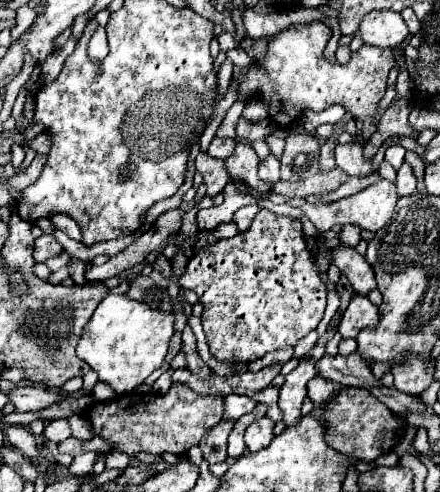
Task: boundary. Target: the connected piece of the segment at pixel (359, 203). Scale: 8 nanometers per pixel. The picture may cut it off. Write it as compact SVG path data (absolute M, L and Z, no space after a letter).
M382 179L382 181L378 181L378 183L374 183L374 185L366 187L366 189L362 189L360 193L350 195L350 197L344 197L340 201L334 201L330 205L312 205L307 203L305 199L297 197L290 198L287 203L304 210L304 213L308 215L308 219L316 225L318 231L322 231L322 225L324 225L324 229L328 229L328 227L332 227L336 223L340 223L340 225L352 223L352 225L358 225L360 229L378 231L392 217L392 211L394 211L396 201L398 201L398 197L396 197L396 185L390 183L390 181L386 181L386 179Z

